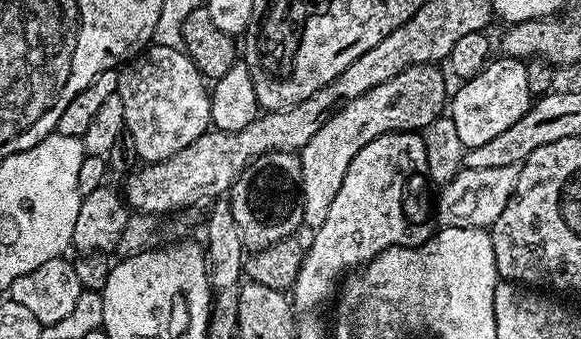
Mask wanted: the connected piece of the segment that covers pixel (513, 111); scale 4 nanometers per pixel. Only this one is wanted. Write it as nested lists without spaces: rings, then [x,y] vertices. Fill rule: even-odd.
[[[495,56],[474,77],[465,78],[448,101],[448,115],[456,123],[460,143],[467,149],[480,147],[488,139],[496,139],[500,131],[512,127],[530,110],[532,98],[528,91],[526,61],[517,57]]]

